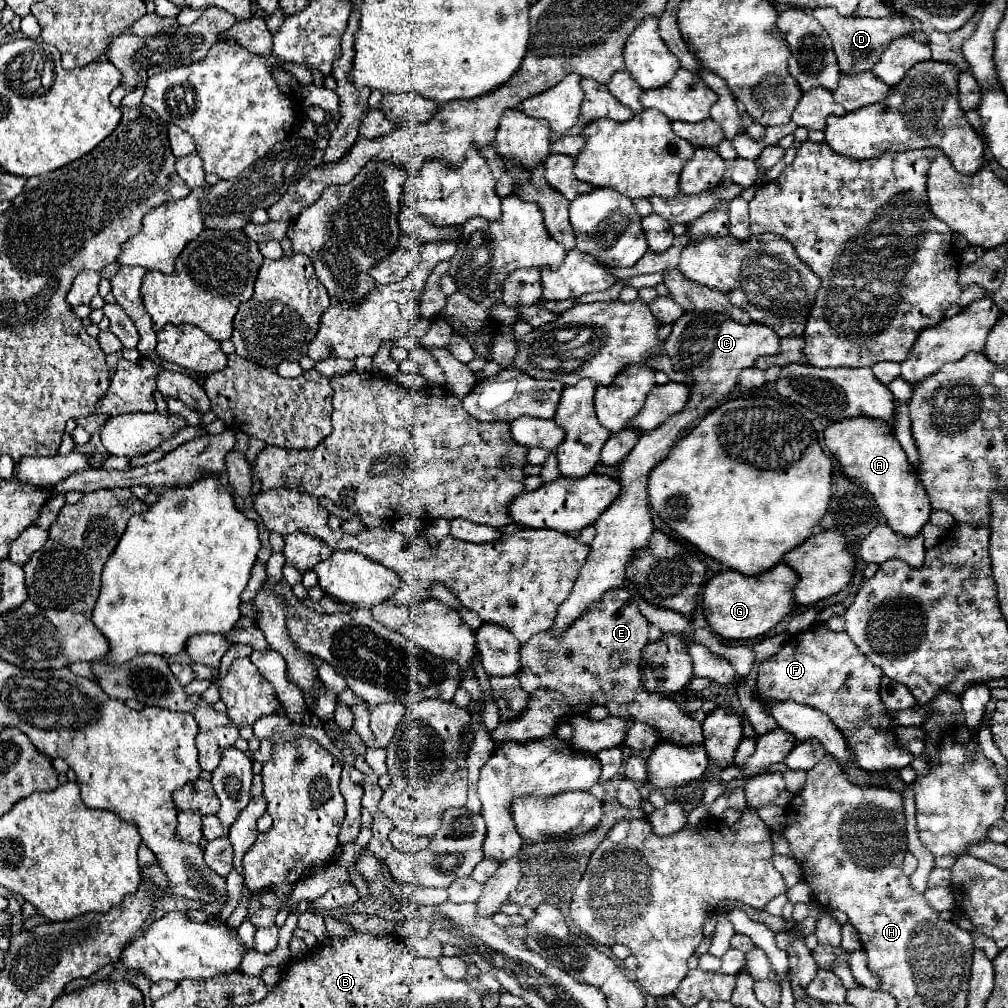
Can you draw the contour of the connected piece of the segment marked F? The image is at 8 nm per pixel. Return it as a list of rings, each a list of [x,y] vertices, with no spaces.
[[[818,623],[808,631],[794,635],[792,643],[786,643],[780,653],[760,663],[756,687],[762,697],[796,701],[824,711],[856,751],[856,763],[860,769],[902,769],[910,765],[914,757],[894,745],[894,735],[890,733],[894,723],[890,721],[890,711],[884,707],[878,695],[880,679],[880,667],[868,663],[866,655],[860,655],[860,649],[852,643],[852,639],[848,639],[846,631],[836,633],[824,623]]]

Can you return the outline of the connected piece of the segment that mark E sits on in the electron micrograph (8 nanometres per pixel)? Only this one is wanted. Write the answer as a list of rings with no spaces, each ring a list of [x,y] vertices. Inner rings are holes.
[[[622,587],[608,591],[602,601],[594,603],[562,637],[554,639],[548,633],[538,633],[528,639],[520,649],[520,663],[540,677],[540,687],[530,695],[528,711],[516,721],[500,721],[492,739],[496,743],[542,739],[555,734],[558,717],[584,715],[594,705],[602,705],[612,715],[652,725],[660,731],[664,741],[676,745],[702,745],[704,733],[696,719],[690,719],[680,705],[666,695],[644,691],[640,663],[642,649],[648,643],[648,629],[650,623],[640,615],[630,591]]]

